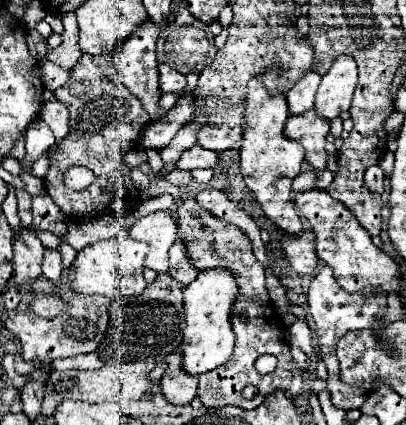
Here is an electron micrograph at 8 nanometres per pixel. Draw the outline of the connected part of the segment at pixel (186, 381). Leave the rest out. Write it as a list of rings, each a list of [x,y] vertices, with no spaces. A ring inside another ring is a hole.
[[[170,353],[166,357],[168,369],[162,377],[162,395],[174,403],[174,405],[190,405],[196,397],[198,379],[190,379],[188,375],[182,375],[182,369],[178,367],[178,353]]]

